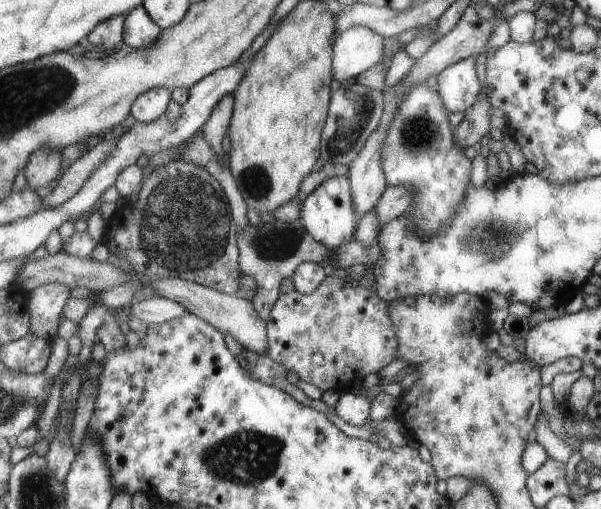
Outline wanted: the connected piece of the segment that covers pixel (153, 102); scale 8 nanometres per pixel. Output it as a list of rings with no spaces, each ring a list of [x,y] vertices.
[[[155,87],[145,91],[131,105],[131,120],[149,123],[158,120],[166,113],[171,101],[170,91],[163,87]]]

